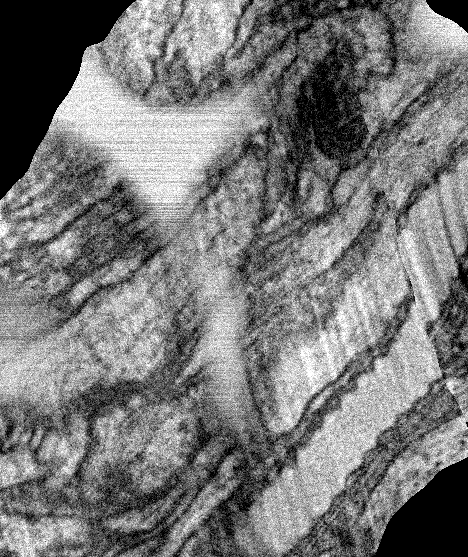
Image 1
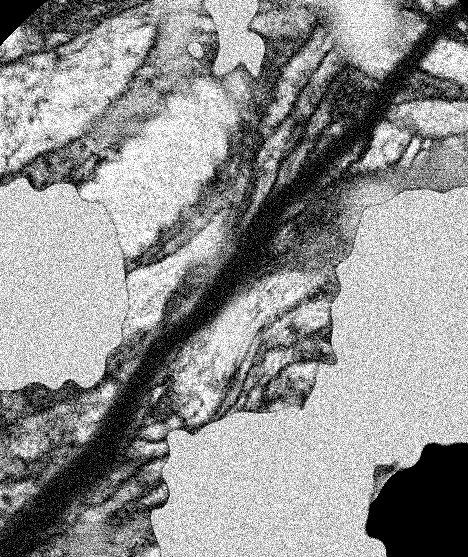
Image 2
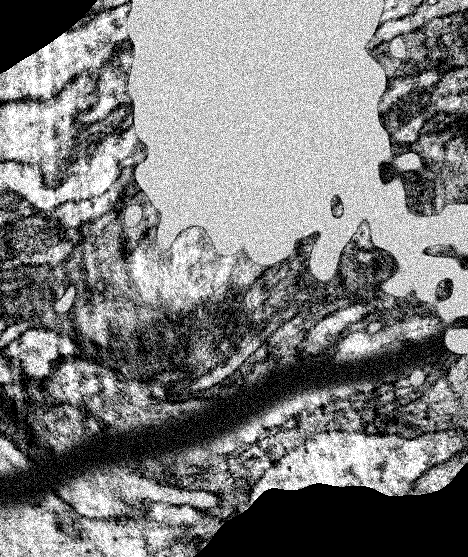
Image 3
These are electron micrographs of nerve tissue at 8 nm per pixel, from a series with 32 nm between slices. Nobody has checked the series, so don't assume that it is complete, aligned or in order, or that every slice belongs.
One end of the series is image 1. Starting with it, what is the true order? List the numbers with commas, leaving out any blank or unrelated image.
1, 3, 2

